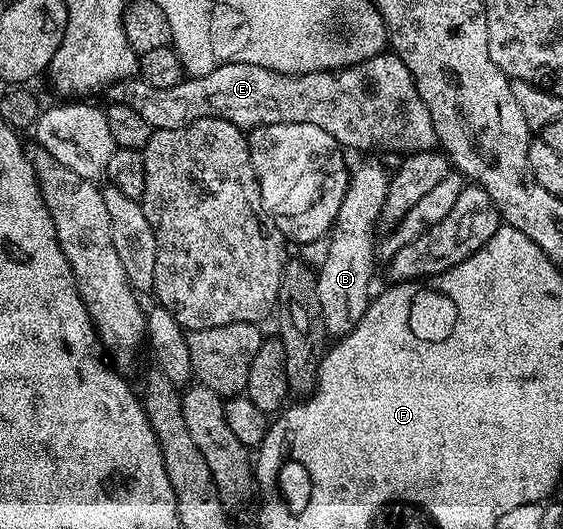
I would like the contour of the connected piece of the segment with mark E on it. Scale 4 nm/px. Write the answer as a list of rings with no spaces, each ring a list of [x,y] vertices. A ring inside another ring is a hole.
[[[393,52],[378,54],[355,66],[345,66],[342,70],[322,70],[308,74],[282,74],[257,64],[226,62],[224,66],[215,66],[213,72],[205,76],[184,77],[183,82],[173,88],[153,88],[132,76],[108,86],[105,97],[108,103],[132,106],[156,130],[181,128],[185,124],[193,124],[198,118],[220,118],[229,120],[229,124],[244,132],[250,132],[257,126],[314,124],[329,132],[329,136],[333,136],[333,140],[337,140],[348,151],[367,150],[370,146],[383,146],[386,142],[402,152],[434,150],[437,146],[433,120],[429,116],[429,108],[425,108],[417,92],[415,78]]]

